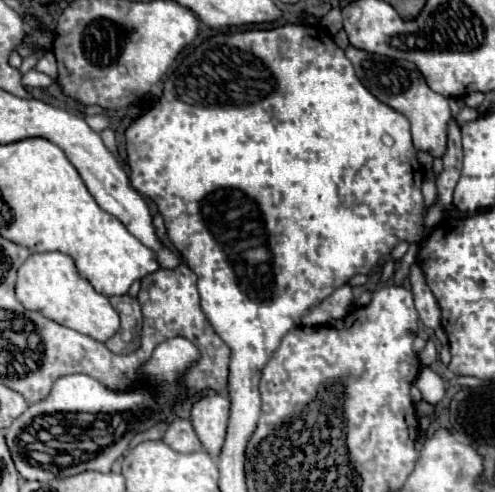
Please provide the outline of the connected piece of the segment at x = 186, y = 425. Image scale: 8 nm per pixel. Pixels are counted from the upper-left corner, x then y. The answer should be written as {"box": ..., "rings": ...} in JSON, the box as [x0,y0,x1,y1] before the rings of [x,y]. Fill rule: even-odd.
{"box":[162,419,202,453],"rings":[[[176,419],[168,431],[164,433],[164,439],[162,439],[170,449],[178,451],[178,453],[194,453],[198,449],[202,449],[196,433],[194,433],[194,427],[188,419]]]}

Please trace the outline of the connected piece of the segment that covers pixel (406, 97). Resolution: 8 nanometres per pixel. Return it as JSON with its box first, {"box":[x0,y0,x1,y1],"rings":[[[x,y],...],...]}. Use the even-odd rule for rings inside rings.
{"box":[346,45,452,157],"rings":[[[352,45],[346,47],[346,57],[352,61],[354,71],[356,71],[358,79],[362,81],[362,85],[374,97],[378,97],[382,103],[390,105],[392,109],[396,109],[398,113],[408,117],[408,121],[412,125],[414,147],[428,151],[432,157],[442,157],[446,153],[446,131],[448,131],[448,123],[452,119],[452,111],[448,105],[448,99],[434,93],[426,85],[424,77],[416,71],[416,65],[410,61],[402,61],[402,59],[370,55],[368,51],[356,49]],[[398,69],[406,69],[406,71],[402,71],[398,75]]]}

